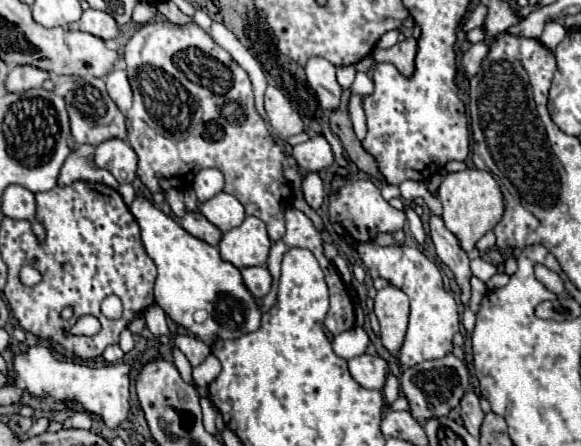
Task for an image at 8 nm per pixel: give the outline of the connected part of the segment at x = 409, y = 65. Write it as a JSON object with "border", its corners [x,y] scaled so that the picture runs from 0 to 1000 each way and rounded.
{"border":[[[709,78],[668,110],[649,108],[640,119],[647,141],[675,141],[699,173],[713,164],[713,123],[716,123],[716,87]]]}

